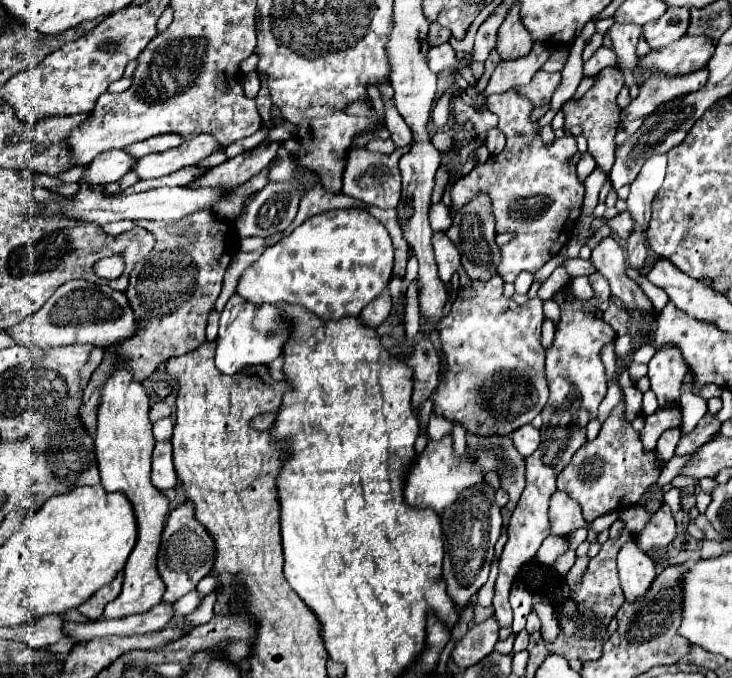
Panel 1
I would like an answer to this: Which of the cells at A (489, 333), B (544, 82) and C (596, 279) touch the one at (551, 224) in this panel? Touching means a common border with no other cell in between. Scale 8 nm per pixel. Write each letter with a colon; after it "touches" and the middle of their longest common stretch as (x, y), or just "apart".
A: touches (501, 277)
B: touches (525, 97)
C: apart

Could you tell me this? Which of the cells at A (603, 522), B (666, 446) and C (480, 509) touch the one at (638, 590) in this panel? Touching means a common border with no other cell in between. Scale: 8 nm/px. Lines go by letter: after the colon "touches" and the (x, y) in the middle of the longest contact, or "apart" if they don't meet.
A: apart
B: apart
C: apart

